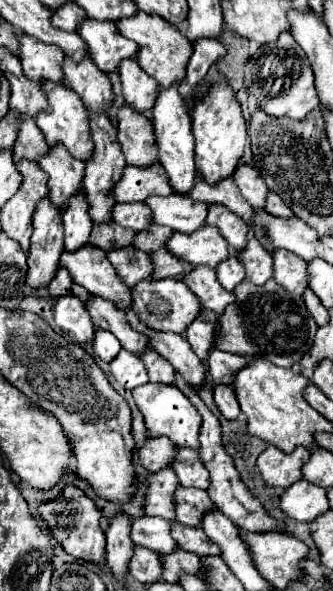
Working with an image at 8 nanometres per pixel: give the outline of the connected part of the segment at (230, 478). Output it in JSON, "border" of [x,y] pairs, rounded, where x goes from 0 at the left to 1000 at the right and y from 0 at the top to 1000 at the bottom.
{"border":[[[529,636],[529,653],[565,667],[565,673],[577,677],[577,684],[589,684],[601,704],[607,704],[607,724],[601,724],[601,775],[619,788],[619,795],[631,799],[631,826],[625,826],[625,839],[637,843],[637,849],[649,853],[649,860],[661,866],[673,866],[691,880],[703,880],[715,887],[715,893],[745,897],[745,900],[847,900],[853,897],[853,883],[829,880],[823,873],[811,873],[799,866],[799,860],[781,853],[781,846],[751,832],[751,826],[721,812],[715,795],[703,792],[703,778],[685,772],[685,765],[667,755],[667,731],[661,731],[661,714],[655,707],[619,690],[619,684],[601,677],[601,670],[589,663],[577,663],[577,657],[565,657],[565,650],[553,650],[553,643],[541,643],[541,636]]]}

